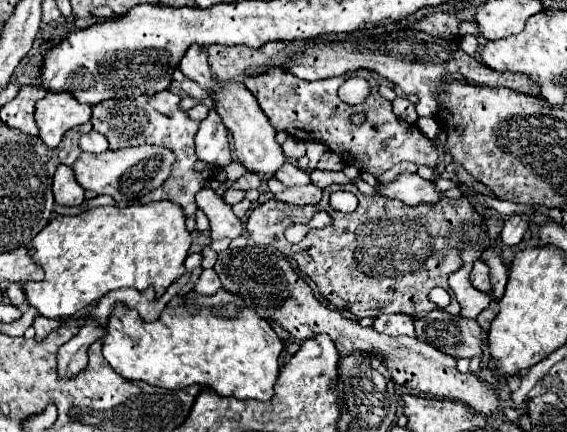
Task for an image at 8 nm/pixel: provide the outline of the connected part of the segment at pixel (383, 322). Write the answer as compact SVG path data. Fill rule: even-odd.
M394 313L394 315L376 317L372 325L378 327L380 333L388 333L388 335L416 335L412 321L414 319L410 319L410 315Z

